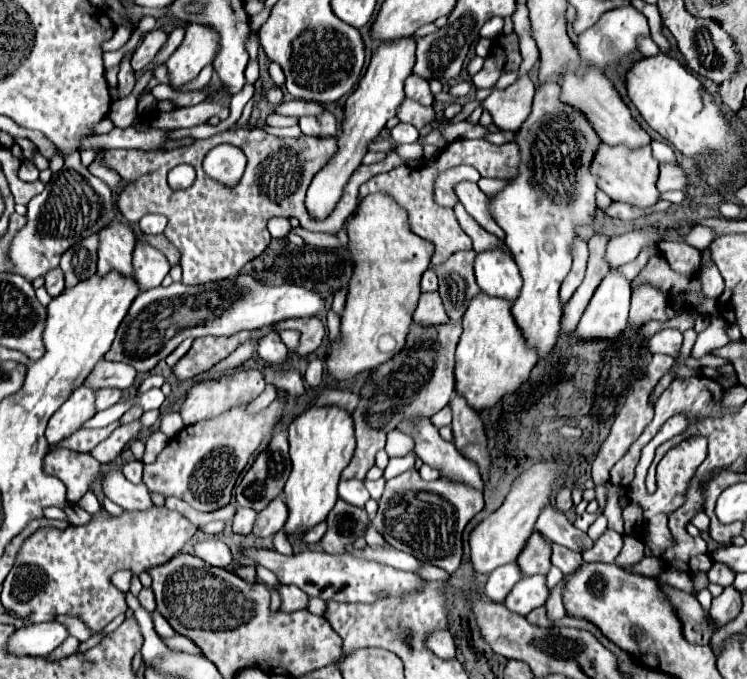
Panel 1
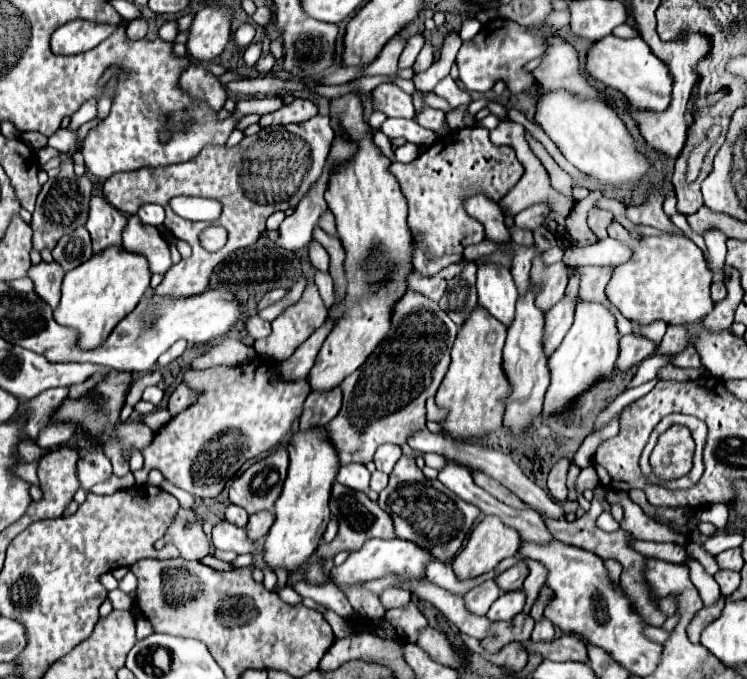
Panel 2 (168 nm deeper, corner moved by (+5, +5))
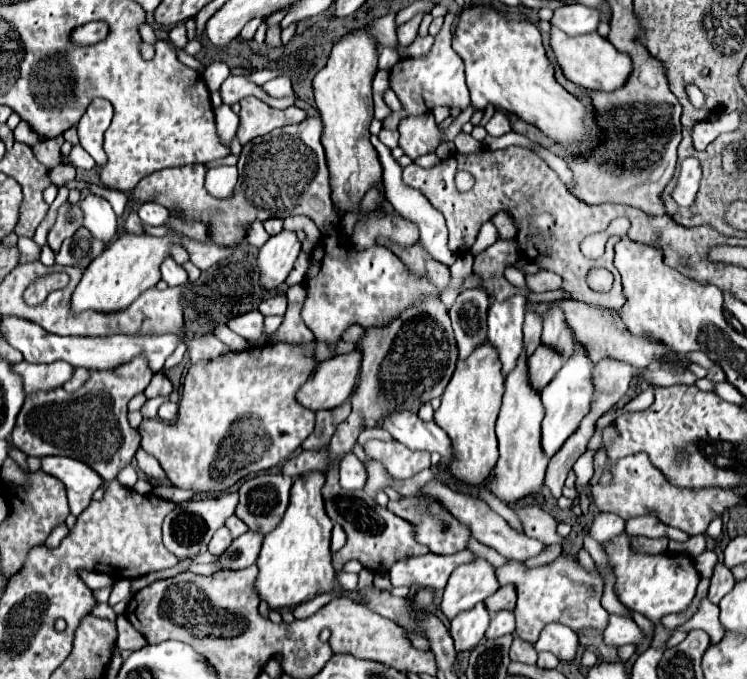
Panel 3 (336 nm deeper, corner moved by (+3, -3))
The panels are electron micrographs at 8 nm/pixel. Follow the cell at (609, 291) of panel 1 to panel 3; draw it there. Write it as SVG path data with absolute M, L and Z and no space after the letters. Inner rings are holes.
M577 345L575 353L565 359L555 379L543 389L541 401L545 407L545 419L543 419L543 431L541 431L541 449L547 459L551 459L561 449L561 445L569 439L569 435L577 431L581 419L589 413L589 405L591 405L593 391L595 391L593 381L591 381L591 371L593 371L593 363L587 351L583 351Z

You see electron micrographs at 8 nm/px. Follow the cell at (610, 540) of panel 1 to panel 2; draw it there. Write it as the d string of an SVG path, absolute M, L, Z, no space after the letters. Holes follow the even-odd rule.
M603 511L597 519L597 527L603 529L603 531L615 531L615 529L619 529L619 523L611 517L609 511Z

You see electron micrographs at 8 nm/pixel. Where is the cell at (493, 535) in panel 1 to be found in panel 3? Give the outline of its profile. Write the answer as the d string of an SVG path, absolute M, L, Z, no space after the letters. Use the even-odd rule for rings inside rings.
M477 557L469 565L457 567L443 593L441 611L451 621L461 611L473 609L477 603L485 601L489 595L493 595L499 589L495 569L489 561Z

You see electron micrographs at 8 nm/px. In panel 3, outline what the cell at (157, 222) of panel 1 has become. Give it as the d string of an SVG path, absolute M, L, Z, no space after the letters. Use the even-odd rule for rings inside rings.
M147 201L139 209L139 217L143 223L149 223L149 225L165 225L169 211L157 201Z

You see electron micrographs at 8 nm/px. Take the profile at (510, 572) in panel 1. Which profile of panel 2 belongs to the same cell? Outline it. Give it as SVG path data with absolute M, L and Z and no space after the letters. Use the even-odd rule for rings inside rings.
M487 579L483 581L479 587L471 589L465 599L467 599L467 609L475 615L485 615L489 611L489 607L493 605L493 601L501 595L499 585L495 583L495 579Z

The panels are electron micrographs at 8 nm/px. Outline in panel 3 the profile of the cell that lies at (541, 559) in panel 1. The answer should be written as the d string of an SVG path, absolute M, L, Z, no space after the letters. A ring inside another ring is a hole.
M505 585L505 587L499 587L497 593L493 593L489 599L485 599L485 607L489 613L497 613L497 611L513 611L515 609L515 599L517 599L517 593L515 593L515 587L513 585Z

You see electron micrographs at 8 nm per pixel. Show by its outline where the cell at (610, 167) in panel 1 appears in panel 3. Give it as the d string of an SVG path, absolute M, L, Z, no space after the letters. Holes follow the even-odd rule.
M473 5L463 7L459 15L459 23L453 37L453 49L465 63L465 75L467 75L467 87L471 91L471 105L479 111L485 111L487 105L495 105L503 111L519 115L523 121L537 125L547 137L553 137L563 145L563 149L571 155L587 155L591 149L591 143L595 139L595 120L591 119L589 111L583 107L583 103L567 93L557 81L555 81L555 69L549 63L539 29L529 21L511 21L503 17L493 5Z

